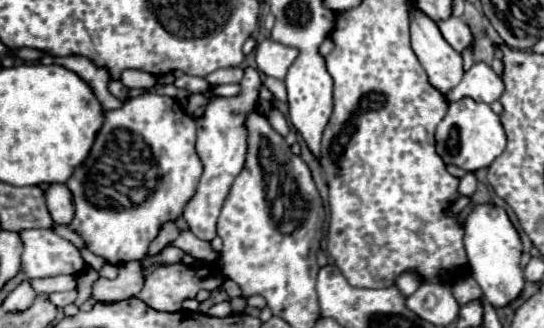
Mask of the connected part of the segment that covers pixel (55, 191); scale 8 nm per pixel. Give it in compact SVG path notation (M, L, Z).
M49 185L49 189L45 191L45 199L53 221L57 225L69 225L73 219L73 199L67 185Z

